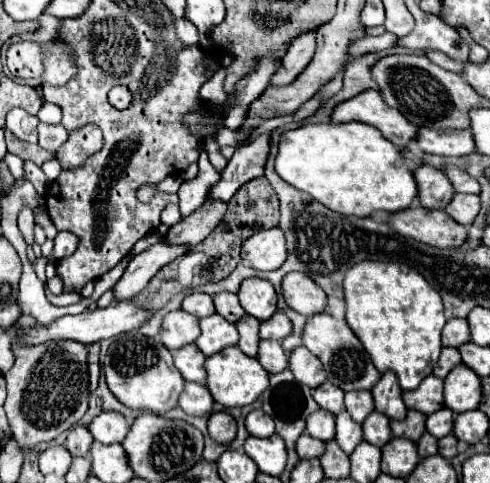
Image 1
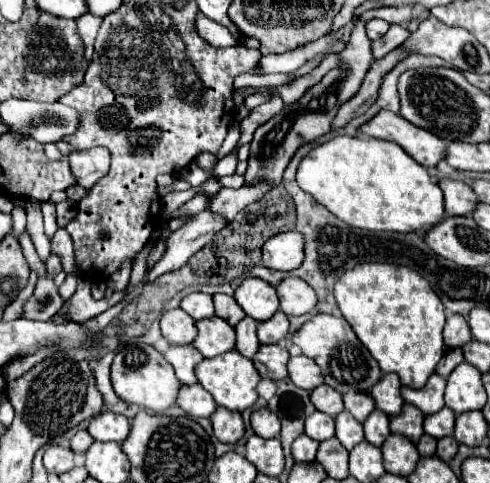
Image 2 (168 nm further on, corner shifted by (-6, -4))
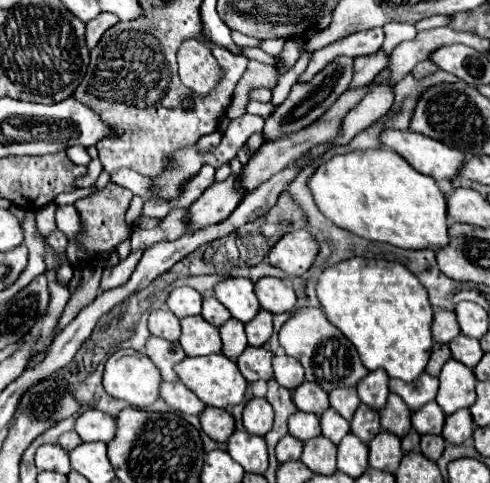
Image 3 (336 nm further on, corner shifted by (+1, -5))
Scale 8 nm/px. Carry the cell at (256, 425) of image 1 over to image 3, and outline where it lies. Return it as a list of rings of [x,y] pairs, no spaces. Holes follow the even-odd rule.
[[[252,397],[242,411],[242,419],[248,433],[262,437],[272,429],[272,419],[274,419],[272,405],[266,399]]]

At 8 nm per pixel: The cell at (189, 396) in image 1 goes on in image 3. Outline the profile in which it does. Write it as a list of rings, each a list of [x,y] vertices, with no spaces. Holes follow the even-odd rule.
[[[174,381],[174,383],[162,383],[160,385],[160,397],[174,409],[178,409],[180,413],[188,413],[188,415],[200,415],[204,403],[200,403],[200,399],[196,399],[196,395],[192,395],[192,391],[188,391],[184,387],[184,383]]]

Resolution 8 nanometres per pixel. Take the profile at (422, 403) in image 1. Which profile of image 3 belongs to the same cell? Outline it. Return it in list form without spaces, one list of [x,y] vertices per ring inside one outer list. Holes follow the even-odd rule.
[[[422,373],[420,377],[416,377],[412,383],[404,383],[400,379],[390,379],[388,383],[390,393],[396,393],[404,399],[404,403],[416,411],[418,407],[426,405],[428,401],[432,401],[436,397],[438,391],[438,377],[432,377],[428,373]]]

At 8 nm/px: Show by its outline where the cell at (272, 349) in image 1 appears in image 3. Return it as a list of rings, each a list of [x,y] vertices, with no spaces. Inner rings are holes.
[[[248,347],[236,359],[236,365],[248,383],[254,383],[258,379],[268,381],[272,377],[272,353],[264,347]]]

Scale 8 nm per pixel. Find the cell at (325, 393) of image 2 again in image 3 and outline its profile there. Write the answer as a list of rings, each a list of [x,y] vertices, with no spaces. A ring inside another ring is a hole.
[[[304,381],[292,391],[292,401],[300,411],[314,413],[314,415],[322,415],[330,407],[328,393],[316,387],[316,383],[308,383],[308,381]]]

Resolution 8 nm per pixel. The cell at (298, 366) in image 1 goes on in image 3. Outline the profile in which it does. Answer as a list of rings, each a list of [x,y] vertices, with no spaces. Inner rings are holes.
[[[274,355],[272,369],[274,369],[274,379],[290,391],[304,381],[304,369],[300,367],[300,361],[294,357]]]

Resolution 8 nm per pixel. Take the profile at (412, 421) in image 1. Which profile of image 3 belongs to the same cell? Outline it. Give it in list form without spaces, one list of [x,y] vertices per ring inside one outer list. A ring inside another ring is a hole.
[[[390,395],[386,405],[378,411],[378,415],[380,415],[382,429],[394,433],[396,437],[404,437],[410,431],[410,427],[412,427],[410,425],[412,411],[398,395]]]

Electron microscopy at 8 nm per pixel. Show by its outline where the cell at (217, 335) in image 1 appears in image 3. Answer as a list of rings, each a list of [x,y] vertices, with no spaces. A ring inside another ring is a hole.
[[[200,315],[184,317],[180,321],[180,327],[182,327],[180,345],[186,355],[198,357],[198,355],[212,355],[220,351],[222,343],[218,329],[210,325],[206,319],[202,319]]]

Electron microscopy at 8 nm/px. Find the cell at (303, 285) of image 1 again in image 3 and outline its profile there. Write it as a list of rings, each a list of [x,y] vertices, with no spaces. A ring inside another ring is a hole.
[[[262,277],[254,283],[254,293],[262,309],[270,313],[288,313],[294,309],[296,295],[294,289],[276,277]]]

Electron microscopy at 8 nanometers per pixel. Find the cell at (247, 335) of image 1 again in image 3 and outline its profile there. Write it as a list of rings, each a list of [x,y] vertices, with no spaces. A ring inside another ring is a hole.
[[[228,319],[218,331],[220,331],[220,339],[222,339],[222,353],[228,359],[236,359],[248,347],[242,321]]]

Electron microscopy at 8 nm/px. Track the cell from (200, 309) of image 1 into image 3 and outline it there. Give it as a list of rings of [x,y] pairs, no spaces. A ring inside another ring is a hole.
[[[192,287],[172,289],[166,303],[178,319],[188,317],[188,315],[200,315],[202,311],[202,295]]]

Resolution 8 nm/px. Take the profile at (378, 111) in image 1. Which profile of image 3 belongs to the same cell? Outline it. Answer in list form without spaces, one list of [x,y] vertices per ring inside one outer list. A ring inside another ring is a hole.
[[[384,129],[380,137],[382,145],[402,155],[416,171],[434,177],[436,181],[452,181],[464,167],[464,153],[412,131]]]

